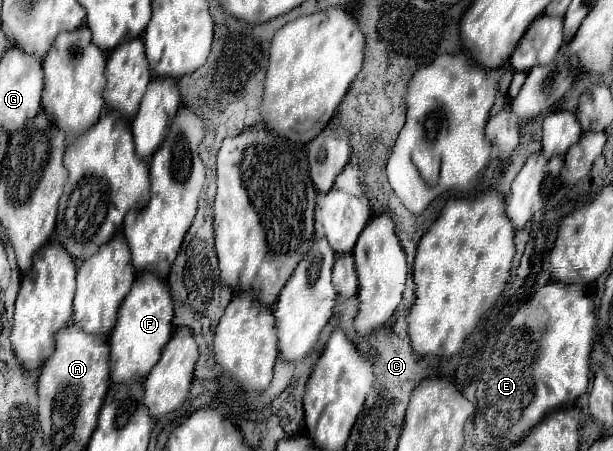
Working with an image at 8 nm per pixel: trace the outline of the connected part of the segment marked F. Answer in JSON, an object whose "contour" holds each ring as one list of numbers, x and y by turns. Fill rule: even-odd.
{"contour":[[150,272,138,276,136,284,132,284,132,292,120,306,120,320,110,336,110,378,114,384,126,384,148,376,172,338,172,316,174,310,168,284]]}

